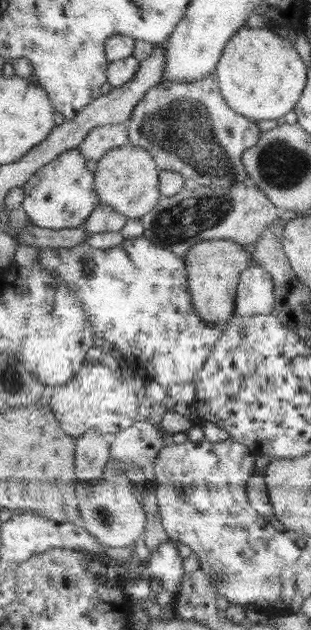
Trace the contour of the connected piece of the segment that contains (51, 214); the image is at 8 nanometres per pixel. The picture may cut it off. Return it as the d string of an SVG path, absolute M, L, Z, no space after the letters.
M79 149L60 154L53 163L42 166L25 183L22 207L37 226L61 230L77 228L85 224L100 204L101 198L96 189L94 173L87 169L88 158Z

